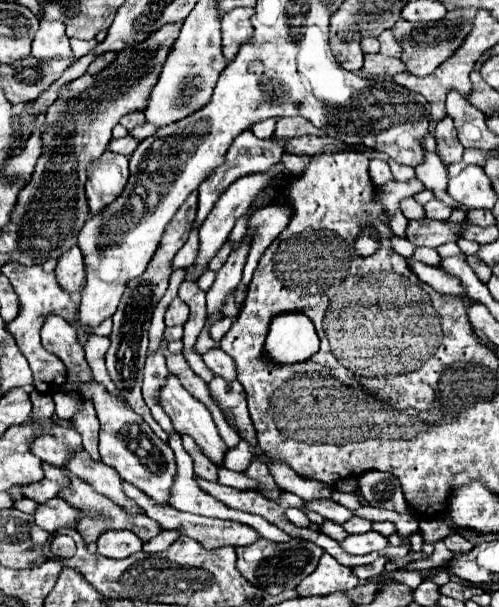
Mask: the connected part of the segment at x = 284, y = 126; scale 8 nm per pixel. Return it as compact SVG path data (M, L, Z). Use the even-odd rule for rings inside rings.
M280 118L274 134L276 136L304 136L304 134L324 136L324 132L314 128L306 118Z

